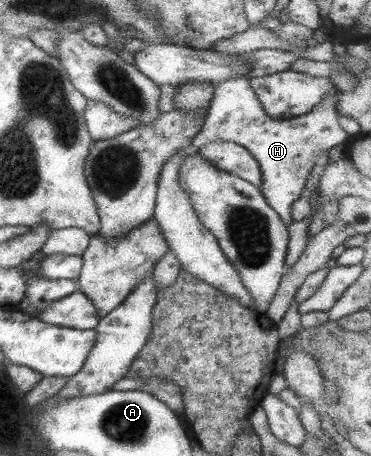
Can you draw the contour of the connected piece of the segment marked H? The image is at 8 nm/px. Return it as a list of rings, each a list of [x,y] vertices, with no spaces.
[[[242,76],[228,78],[213,88],[204,124],[192,137],[186,152],[192,154],[198,150],[198,146],[218,140],[241,145],[258,163],[262,175],[259,191],[266,204],[277,213],[280,222],[288,228],[293,223],[289,210],[306,186],[308,174],[316,162],[316,154],[322,150],[330,150],[350,138],[339,126],[340,115],[336,111],[336,98],[339,92],[336,85],[332,85],[332,91],[324,93],[324,97],[308,113],[287,120],[274,120],[268,117],[266,112],[262,111],[256,94],[250,89],[248,80]]]

